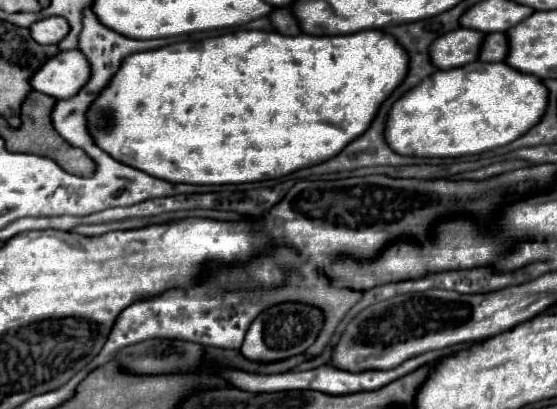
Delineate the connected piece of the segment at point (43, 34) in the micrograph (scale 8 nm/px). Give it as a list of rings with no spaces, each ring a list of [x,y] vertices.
[[[52,16],[44,18],[40,22],[34,22],[30,26],[30,34],[38,44],[58,44],[66,34],[70,32],[70,26],[64,18]]]

